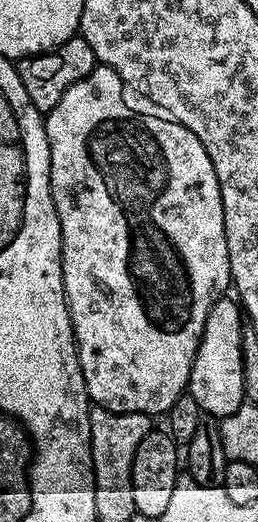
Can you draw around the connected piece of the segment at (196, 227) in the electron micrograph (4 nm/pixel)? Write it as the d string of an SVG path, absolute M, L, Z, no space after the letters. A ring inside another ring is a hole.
M98 66L93 72L86 74L82 82L74 82L74 86L70 86L66 94L62 94L58 106L54 106L54 110L44 116L44 129L50 146L50 190L62 234L62 282L88 399L95 407L111 412L146 414L156 418L159 417L159 412L160 415L167 414L174 402L185 395L190 366L194 362L194 354L198 350L198 342L206 324L206 314L210 314L210 306L214 306L214 302L229 291L232 271L226 250L222 194L218 190L218 174L214 174L214 162L210 162L210 154L206 154L202 142L198 142L198 138L194 138L194 134L177 120L151 111L135 112L124 101L124 92L126 93L126 85L121 82L120 75L114 70Z

